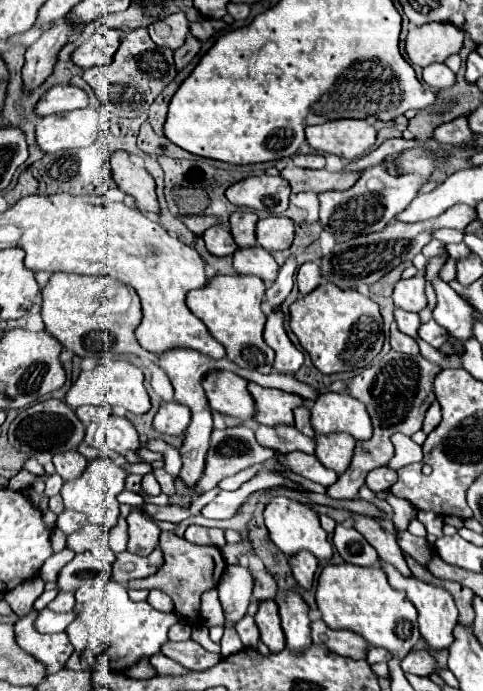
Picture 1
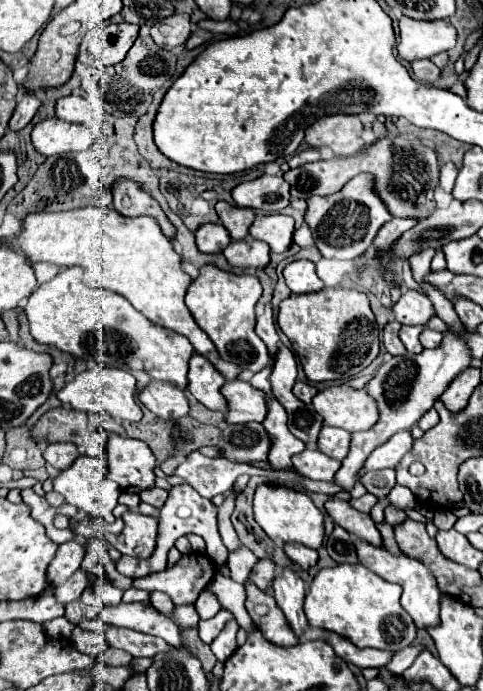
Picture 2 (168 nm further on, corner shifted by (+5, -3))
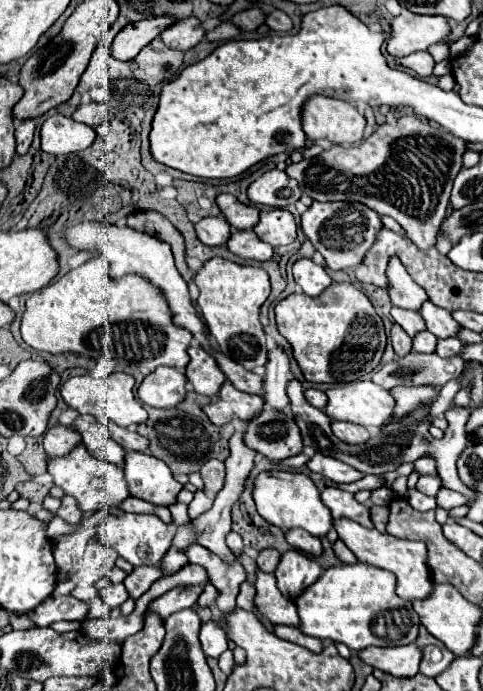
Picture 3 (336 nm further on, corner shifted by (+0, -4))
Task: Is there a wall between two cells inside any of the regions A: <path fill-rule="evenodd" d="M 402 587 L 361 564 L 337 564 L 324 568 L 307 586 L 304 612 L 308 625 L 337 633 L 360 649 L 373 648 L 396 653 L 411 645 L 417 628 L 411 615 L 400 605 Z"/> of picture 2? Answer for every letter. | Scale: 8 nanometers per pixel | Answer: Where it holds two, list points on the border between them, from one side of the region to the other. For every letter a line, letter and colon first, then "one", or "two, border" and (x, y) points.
A: one

